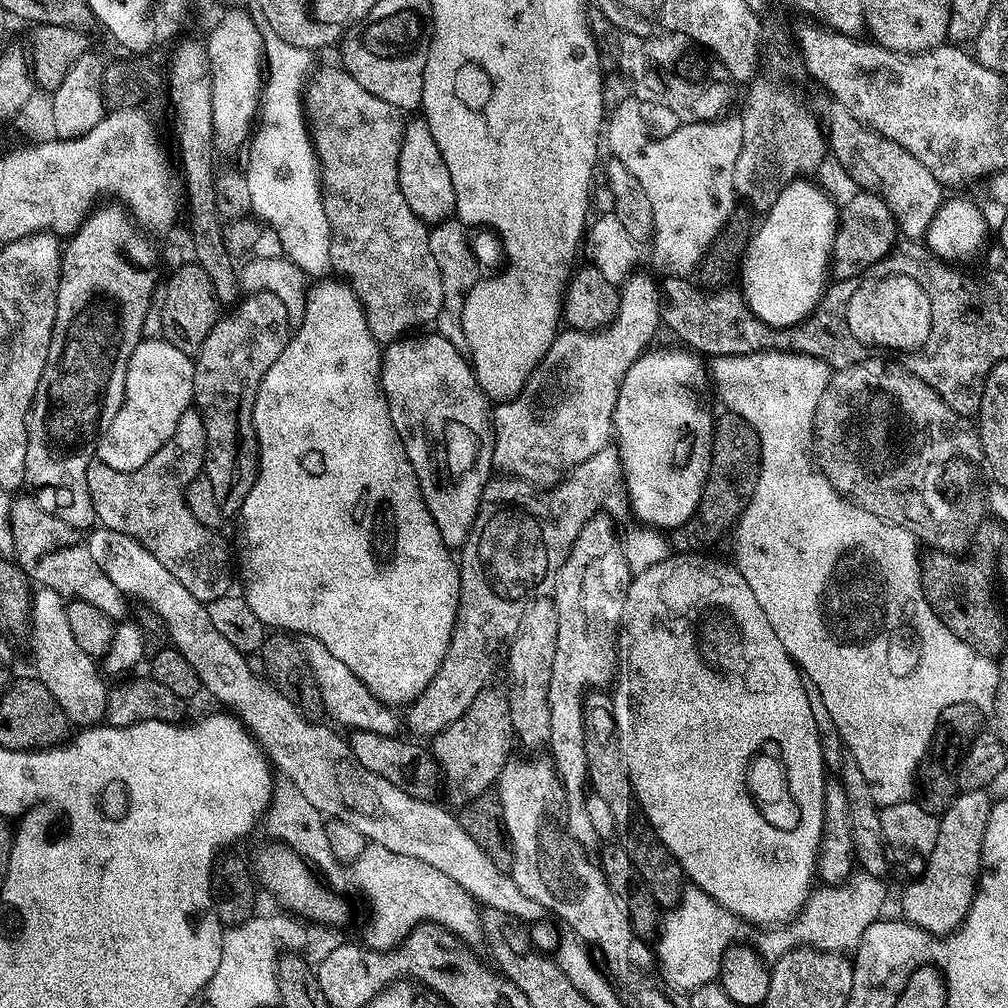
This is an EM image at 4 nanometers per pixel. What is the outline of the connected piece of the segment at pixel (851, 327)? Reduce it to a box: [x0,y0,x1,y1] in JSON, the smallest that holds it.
[842,276,932,352]

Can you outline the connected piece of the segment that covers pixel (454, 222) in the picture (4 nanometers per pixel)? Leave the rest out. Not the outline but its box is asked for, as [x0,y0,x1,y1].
[428,218,482,353]

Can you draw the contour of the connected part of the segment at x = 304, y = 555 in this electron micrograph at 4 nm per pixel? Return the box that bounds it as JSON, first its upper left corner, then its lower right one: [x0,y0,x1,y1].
[238,278,460,706]

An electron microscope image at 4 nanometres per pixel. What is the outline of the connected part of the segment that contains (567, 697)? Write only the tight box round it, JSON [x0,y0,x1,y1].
[546,514,630,850]

